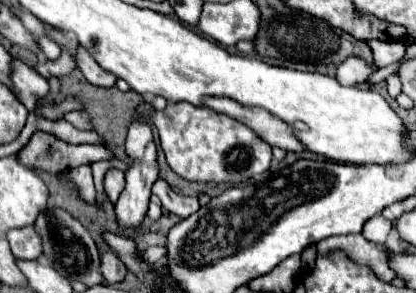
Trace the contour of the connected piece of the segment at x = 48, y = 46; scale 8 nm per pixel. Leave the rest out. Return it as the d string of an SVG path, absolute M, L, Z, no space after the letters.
M47 33L35 37L35 43L37 43L37 47L39 47L39 53L41 53L45 59L49 59L49 61L53 61L53 59L57 59L61 55L61 47L59 47Z

